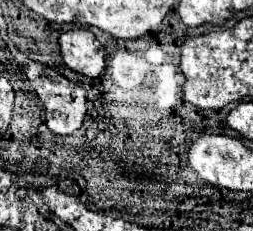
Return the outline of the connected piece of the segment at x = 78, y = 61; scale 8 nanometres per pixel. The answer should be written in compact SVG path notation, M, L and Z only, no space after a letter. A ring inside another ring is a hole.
M71 29L59 37L65 65L85 77L97 79L105 73L105 49L89 29Z

